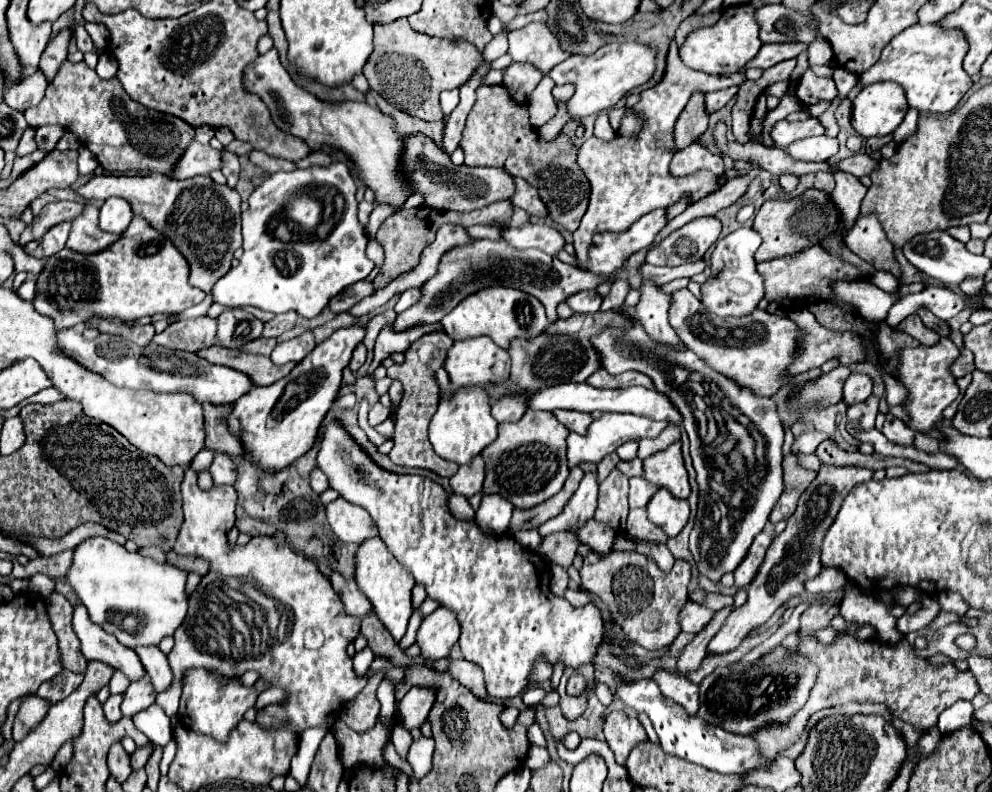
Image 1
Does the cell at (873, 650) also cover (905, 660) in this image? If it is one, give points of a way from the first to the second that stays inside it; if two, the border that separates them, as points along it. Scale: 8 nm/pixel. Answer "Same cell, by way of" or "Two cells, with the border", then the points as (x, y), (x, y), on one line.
Same cell, by way of (877, 654), (887, 673)

